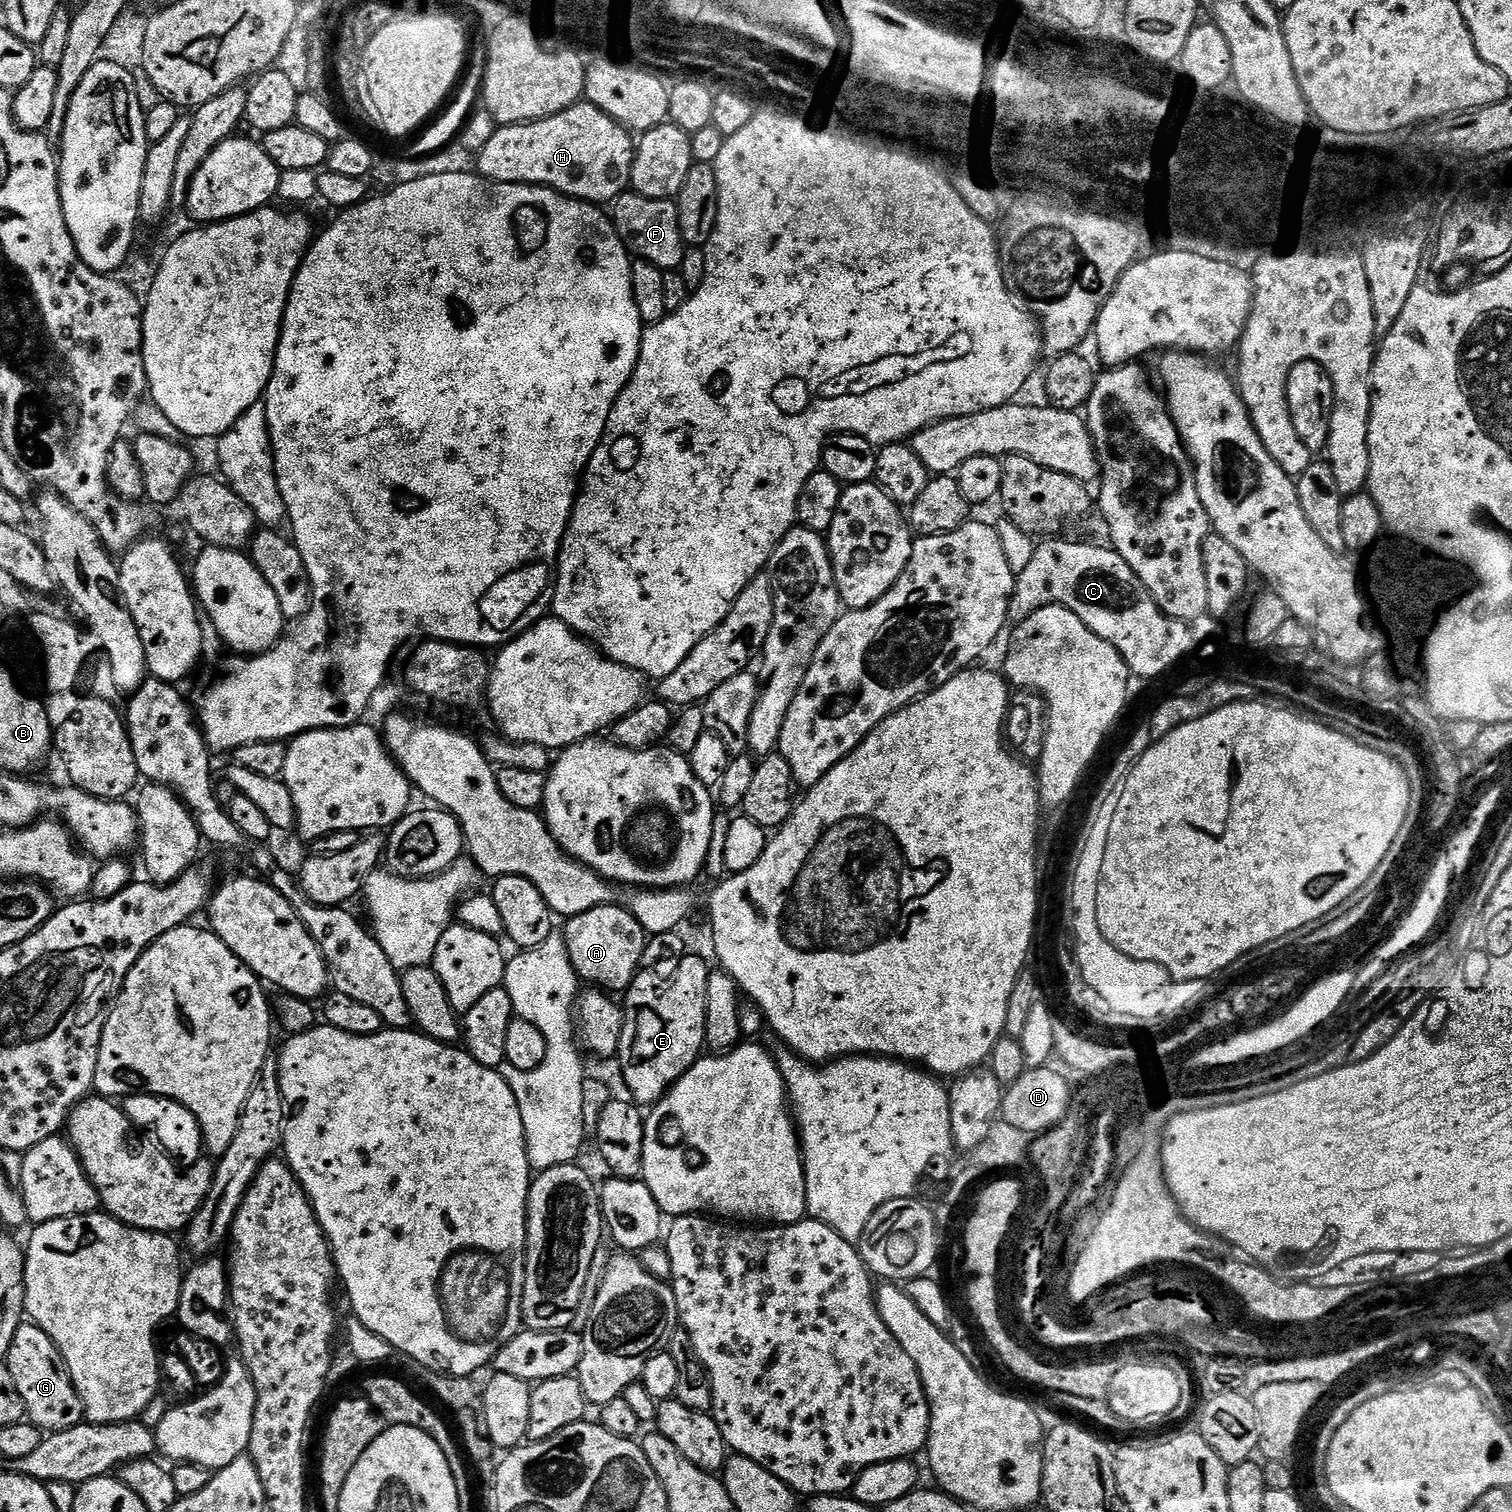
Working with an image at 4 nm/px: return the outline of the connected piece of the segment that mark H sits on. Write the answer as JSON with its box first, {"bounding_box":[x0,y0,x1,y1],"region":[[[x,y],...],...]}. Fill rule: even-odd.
{"bounding_box":[475,102,633,206],"region":[[[577,102],[545,120],[497,127],[490,142],[482,146],[482,154],[476,160],[475,171],[499,184],[539,184],[554,188],[574,200],[586,200],[597,206],[604,206],[621,196],[629,187],[633,151],[633,133],[602,110],[598,110],[598,106]]]}

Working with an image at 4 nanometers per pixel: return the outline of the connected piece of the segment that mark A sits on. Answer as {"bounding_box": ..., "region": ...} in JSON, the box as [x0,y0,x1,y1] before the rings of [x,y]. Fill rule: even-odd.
{"bounding_box":[562,904,648,994],"region":[[[616,904],[598,906],[594,910],[586,910],[586,914],[567,917],[563,921],[562,935],[566,942],[566,950],[570,950],[570,962],[574,966],[581,981],[590,983],[600,990],[607,990],[612,994],[623,994],[632,986],[644,963],[644,948],[648,945],[648,936],[644,927],[629,914],[627,908],[620,908]]]}

